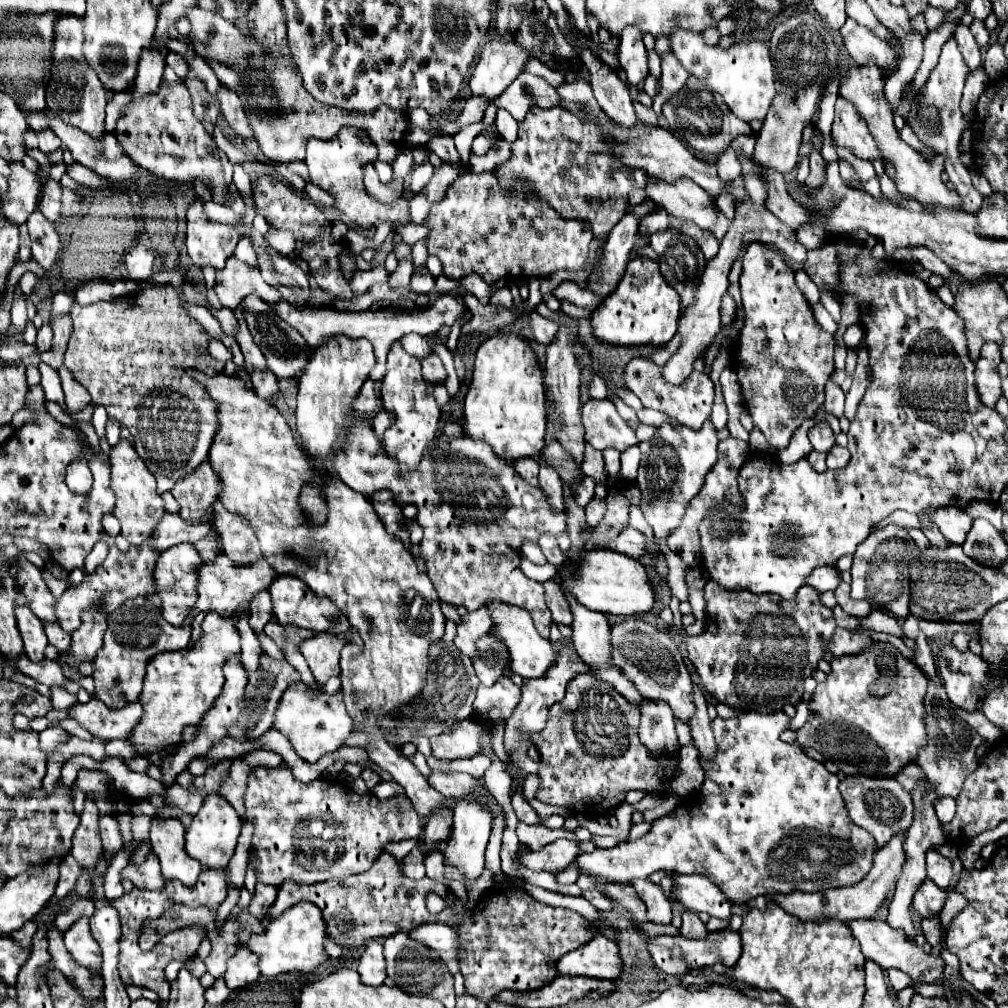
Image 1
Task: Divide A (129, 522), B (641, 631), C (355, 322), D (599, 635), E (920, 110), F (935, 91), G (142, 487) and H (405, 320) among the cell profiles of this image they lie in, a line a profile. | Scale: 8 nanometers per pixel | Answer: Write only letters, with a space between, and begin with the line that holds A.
A G
B
C H
D
E F

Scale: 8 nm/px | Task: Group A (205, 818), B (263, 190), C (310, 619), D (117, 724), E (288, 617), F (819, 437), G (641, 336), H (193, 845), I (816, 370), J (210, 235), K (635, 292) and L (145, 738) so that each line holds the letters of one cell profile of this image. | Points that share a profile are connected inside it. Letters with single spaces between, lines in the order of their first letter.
A H
B
C E
D
F
G K
I
J
L

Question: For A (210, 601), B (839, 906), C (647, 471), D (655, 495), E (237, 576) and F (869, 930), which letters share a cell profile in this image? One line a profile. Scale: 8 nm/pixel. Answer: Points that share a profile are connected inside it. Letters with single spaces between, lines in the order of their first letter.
A E
B
C D
F

